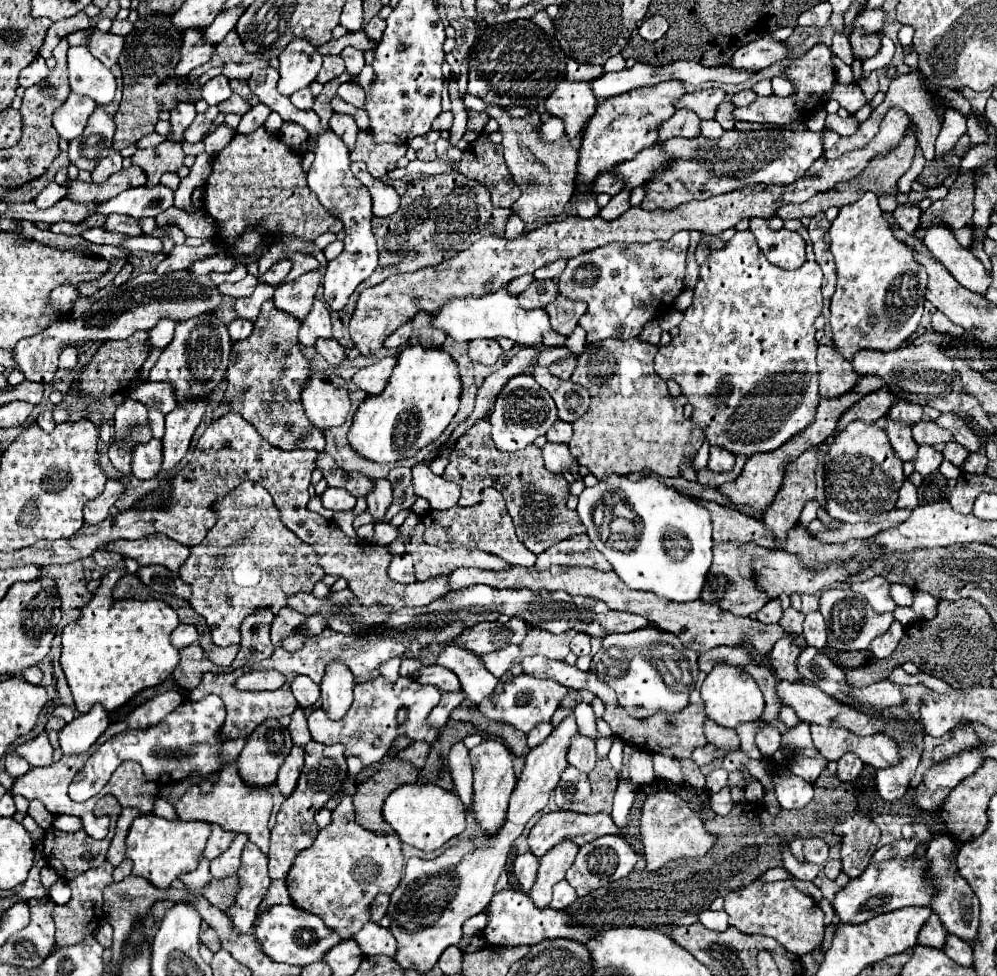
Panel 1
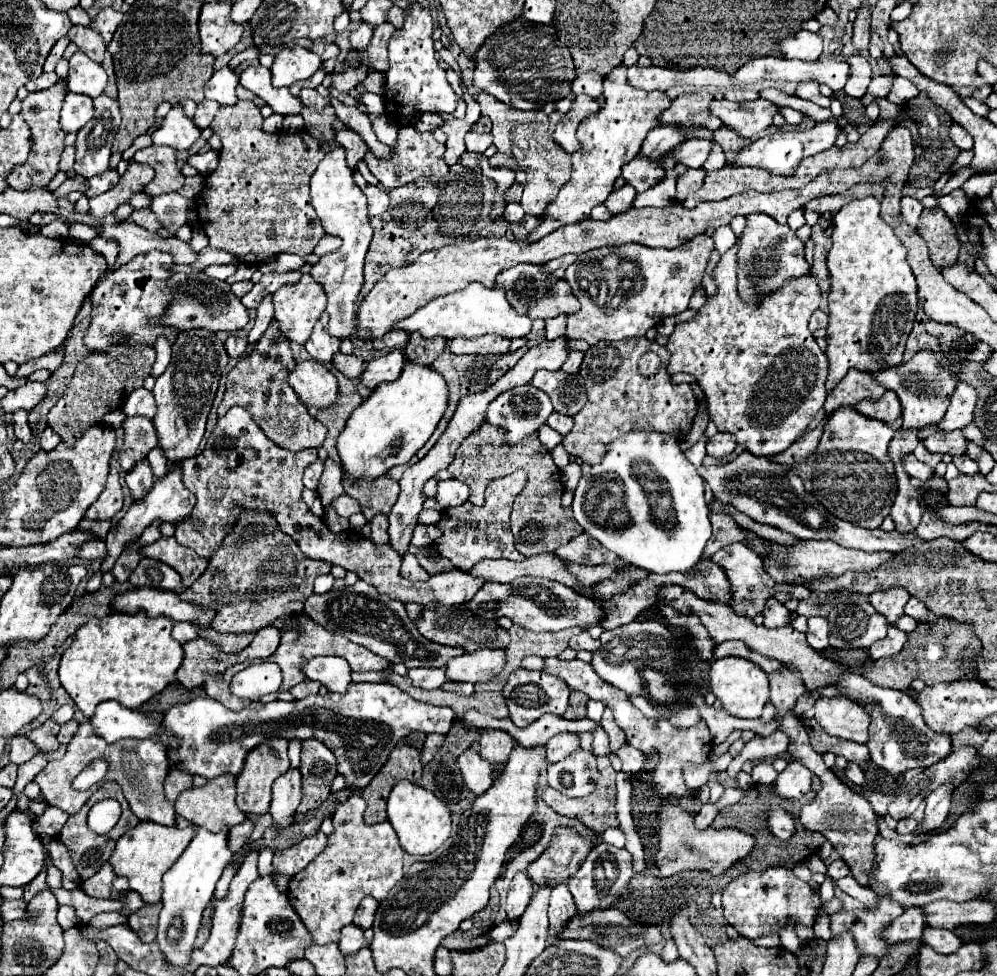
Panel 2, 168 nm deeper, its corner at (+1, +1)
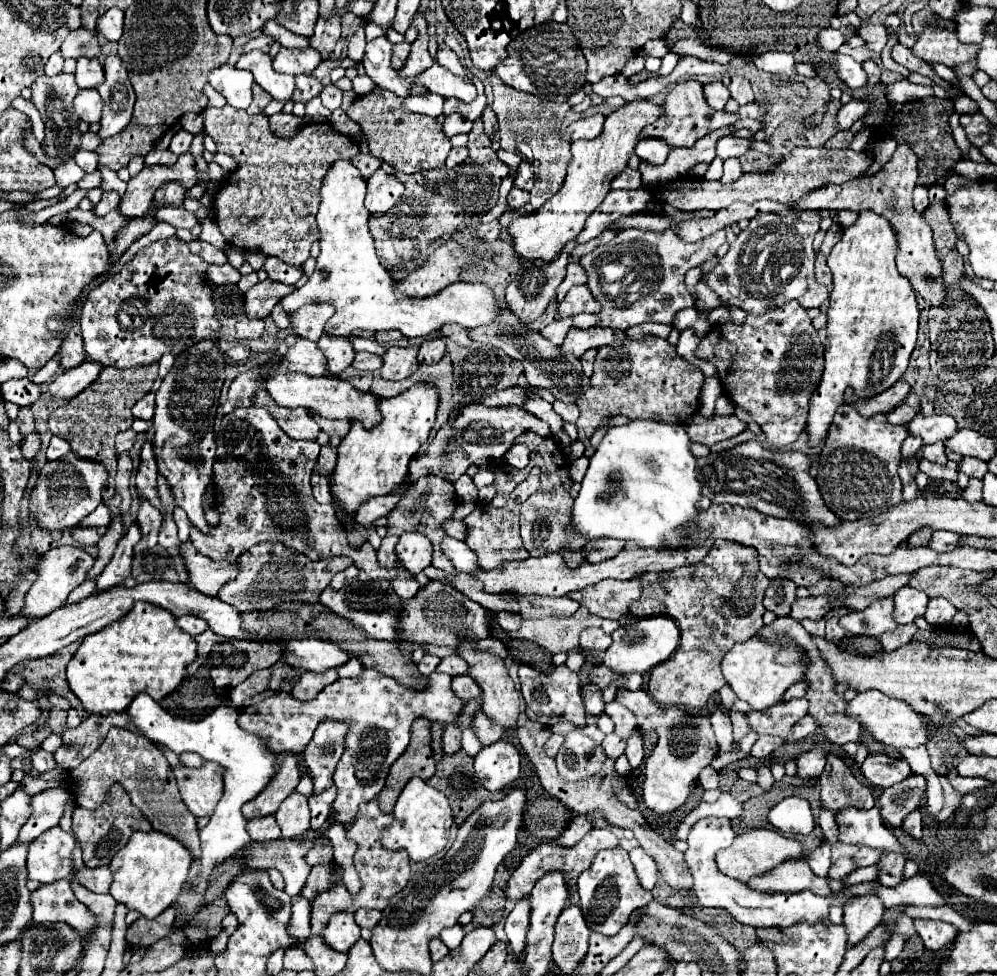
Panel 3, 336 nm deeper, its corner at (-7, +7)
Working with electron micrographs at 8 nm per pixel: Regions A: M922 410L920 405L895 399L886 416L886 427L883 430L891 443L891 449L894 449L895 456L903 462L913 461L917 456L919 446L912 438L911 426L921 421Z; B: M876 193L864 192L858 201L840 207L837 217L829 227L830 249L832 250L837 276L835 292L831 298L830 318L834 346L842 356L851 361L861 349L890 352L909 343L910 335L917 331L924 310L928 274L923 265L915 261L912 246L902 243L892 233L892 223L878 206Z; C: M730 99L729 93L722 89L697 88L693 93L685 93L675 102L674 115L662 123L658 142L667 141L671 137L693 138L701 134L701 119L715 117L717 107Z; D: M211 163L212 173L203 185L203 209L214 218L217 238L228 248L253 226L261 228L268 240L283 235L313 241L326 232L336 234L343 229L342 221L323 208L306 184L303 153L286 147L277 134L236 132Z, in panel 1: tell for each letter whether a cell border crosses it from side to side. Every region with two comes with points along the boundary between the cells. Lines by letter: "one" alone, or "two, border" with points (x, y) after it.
A: two, border (887, 416), (894, 420), (900, 420), (910, 426)
B: one
C: two, border (676, 109), (681, 107), (690, 109), (700, 120)
D: one

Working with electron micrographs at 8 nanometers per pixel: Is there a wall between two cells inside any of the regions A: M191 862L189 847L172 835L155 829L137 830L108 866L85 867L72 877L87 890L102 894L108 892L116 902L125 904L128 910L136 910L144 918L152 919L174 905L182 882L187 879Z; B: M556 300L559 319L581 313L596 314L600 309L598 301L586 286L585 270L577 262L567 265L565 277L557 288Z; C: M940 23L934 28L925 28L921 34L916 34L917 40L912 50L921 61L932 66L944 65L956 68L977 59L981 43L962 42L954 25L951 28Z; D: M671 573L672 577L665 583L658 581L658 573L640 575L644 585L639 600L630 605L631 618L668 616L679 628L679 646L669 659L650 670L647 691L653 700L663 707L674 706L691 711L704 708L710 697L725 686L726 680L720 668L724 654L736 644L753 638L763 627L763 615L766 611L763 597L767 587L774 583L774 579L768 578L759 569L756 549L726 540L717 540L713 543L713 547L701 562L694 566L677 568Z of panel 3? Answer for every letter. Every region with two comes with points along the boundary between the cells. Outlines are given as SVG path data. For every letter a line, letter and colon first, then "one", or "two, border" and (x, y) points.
A: two, border (108, 864), (112, 874), (109, 891)
B: two, border (585, 284), (578, 283), (573, 285), (557, 301)
C: one
D: one

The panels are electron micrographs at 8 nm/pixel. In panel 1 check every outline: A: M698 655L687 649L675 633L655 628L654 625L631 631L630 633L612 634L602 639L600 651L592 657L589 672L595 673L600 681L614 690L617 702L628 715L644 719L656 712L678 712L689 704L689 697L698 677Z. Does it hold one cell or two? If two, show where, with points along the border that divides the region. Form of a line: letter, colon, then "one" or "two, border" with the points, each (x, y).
A: one

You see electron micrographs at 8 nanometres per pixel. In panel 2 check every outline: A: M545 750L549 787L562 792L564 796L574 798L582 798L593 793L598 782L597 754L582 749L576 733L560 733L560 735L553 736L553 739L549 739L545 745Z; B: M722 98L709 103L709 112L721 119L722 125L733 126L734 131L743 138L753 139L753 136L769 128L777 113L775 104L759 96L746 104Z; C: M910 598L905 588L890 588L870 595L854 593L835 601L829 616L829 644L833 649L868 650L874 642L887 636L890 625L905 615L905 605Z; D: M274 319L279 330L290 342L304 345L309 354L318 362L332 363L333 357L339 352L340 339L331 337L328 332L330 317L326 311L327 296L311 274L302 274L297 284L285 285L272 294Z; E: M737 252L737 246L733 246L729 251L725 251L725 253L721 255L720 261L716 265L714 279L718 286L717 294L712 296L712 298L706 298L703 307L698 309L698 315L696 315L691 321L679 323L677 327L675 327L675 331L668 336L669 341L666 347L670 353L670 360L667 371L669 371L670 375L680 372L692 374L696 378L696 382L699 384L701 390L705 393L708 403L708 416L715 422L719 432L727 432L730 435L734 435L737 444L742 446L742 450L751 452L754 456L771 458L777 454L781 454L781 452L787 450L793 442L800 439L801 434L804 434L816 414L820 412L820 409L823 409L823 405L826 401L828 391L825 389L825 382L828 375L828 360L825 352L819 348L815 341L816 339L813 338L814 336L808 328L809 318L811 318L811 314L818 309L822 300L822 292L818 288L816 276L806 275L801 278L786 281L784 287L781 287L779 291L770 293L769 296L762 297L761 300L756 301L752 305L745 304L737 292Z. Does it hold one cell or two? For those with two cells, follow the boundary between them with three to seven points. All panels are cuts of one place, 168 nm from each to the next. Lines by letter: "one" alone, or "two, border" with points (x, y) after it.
A: two, border (579, 746), (563, 759), (548, 763)
B: one
C: two, border (868, 595), (868, 601), (889, 625)
D: two, border (326, 311), (313, 326), (305, 344)
E: one

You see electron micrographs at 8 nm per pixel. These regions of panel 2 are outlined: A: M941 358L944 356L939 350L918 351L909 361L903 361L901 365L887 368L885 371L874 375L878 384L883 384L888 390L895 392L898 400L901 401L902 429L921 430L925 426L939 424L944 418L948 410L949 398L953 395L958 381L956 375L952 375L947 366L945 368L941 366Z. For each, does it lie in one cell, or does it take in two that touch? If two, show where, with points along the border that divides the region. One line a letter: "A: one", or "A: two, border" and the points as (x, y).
A: one

